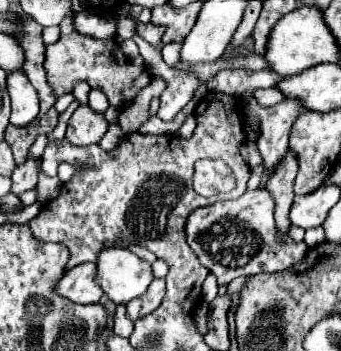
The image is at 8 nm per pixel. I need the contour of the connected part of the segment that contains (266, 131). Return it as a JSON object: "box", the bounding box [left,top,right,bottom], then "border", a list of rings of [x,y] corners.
{"box":[245,98,301,188],"border":[[[247,98],[245,114],[255,116],[261,122],[261,140],[257,140],[257,146],[263,156],[265,174],[261,178],[259,188],[265,188],[275,168],[285,160],[289,152],[289,146],[287,146],[289,144],[289,124],[293,124],[293,116],[299,112],[301,108],[297,108],[295,104],[289,104],[289,100],[263,108],[253,98]]]}

